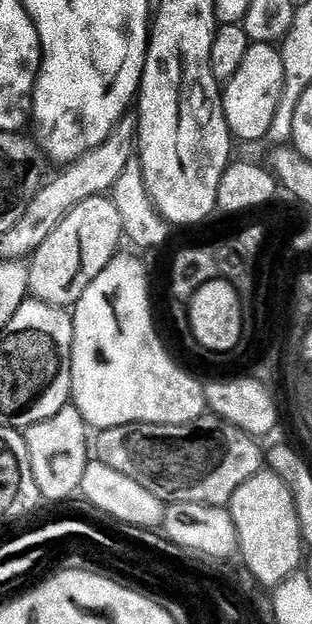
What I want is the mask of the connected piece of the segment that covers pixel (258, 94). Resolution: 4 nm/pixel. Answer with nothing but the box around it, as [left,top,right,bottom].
[222,42,284,142]

